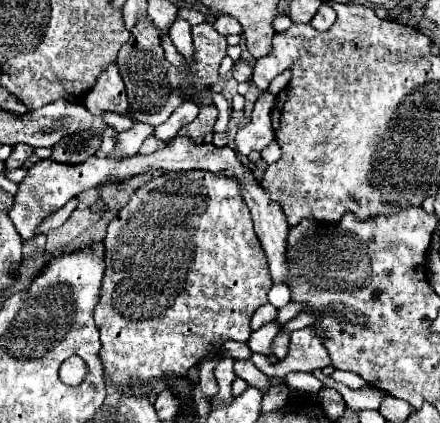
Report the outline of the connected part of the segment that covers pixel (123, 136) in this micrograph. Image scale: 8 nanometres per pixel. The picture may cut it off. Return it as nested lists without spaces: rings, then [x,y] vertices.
[[[134,121],[134,125],[132,125],[130,129],[120,131],[120,133],[116,135],[118,143],[116,143],[114,151],[108,155],[108,159],[120,161],[122,157],[126,159],[126,157],[130,157],[130,155],[136,155],[136,153],[138,153],[138,149],[140,149],[140,145],[142,145],[142,141],[144,141],[148,135],[152,135],[152,131],[154,131],[154,129],[156,129],[154,125]]]

